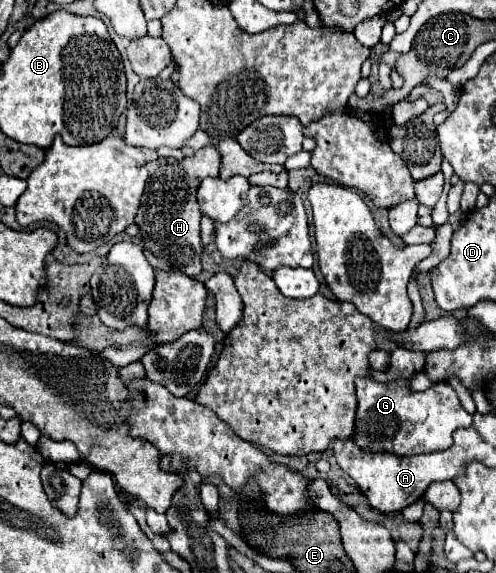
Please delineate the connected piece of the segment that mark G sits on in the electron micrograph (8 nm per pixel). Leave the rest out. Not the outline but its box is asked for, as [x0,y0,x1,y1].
[352,376,472,456]

